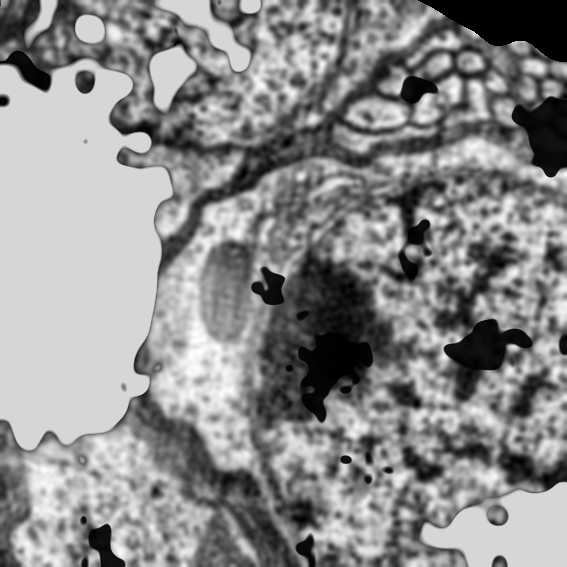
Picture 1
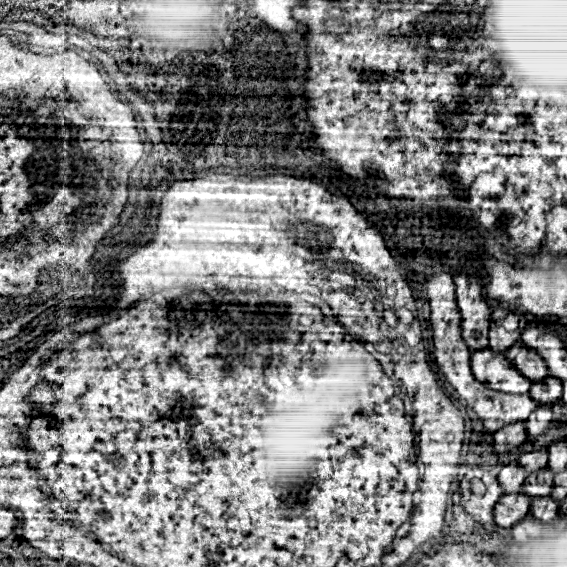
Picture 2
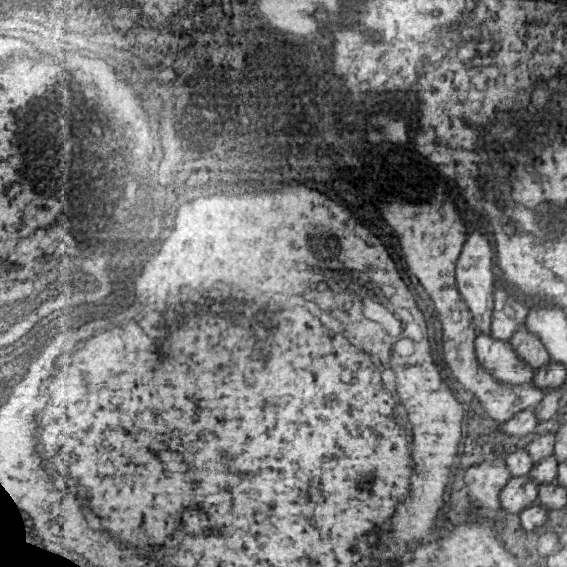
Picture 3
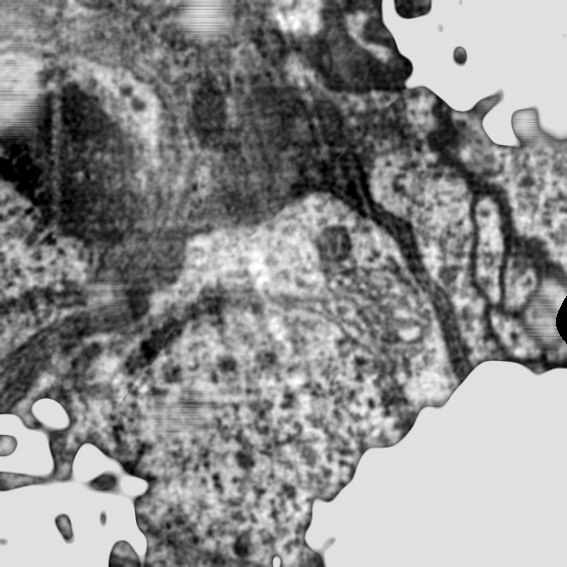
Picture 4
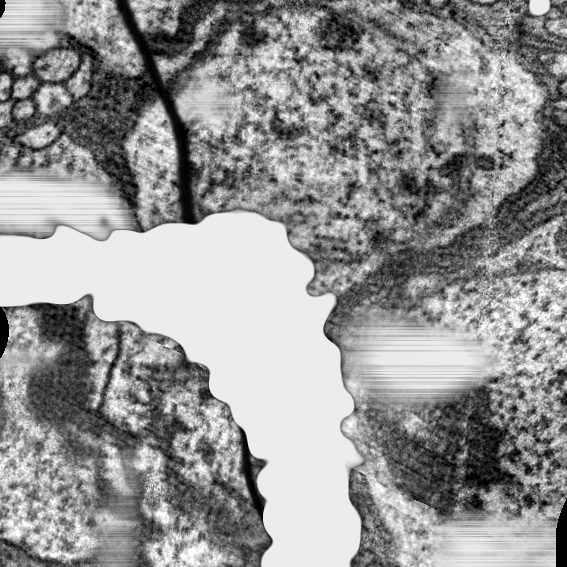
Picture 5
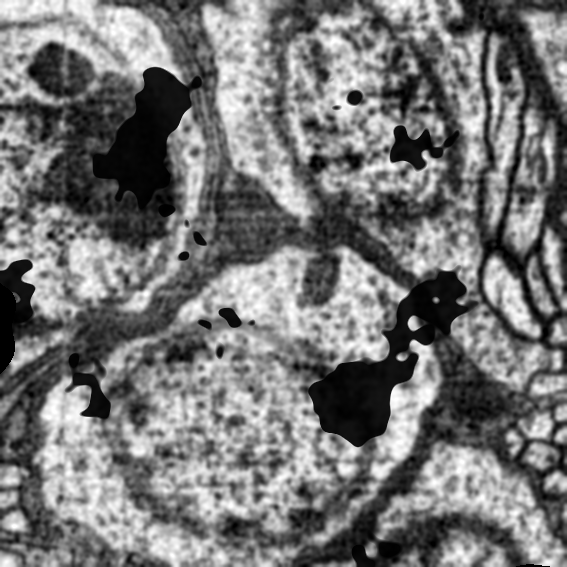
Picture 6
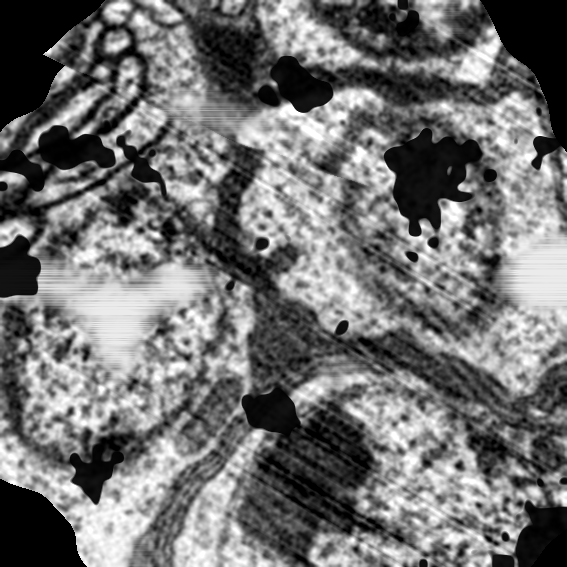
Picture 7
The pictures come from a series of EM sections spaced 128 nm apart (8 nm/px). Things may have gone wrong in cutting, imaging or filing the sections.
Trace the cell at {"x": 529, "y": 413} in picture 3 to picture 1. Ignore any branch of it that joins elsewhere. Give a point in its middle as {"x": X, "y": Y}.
{"x": 507, "y": 115}

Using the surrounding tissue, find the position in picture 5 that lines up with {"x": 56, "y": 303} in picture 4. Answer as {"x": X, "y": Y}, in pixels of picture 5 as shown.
{"x": 483, "y": 288}

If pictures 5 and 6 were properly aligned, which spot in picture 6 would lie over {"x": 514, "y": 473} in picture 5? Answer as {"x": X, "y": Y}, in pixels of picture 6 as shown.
{"x": 11, "y": 115}

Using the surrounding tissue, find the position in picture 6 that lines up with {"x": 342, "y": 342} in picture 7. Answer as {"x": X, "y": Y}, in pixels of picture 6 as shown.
{"x": 215, "y": 284}

